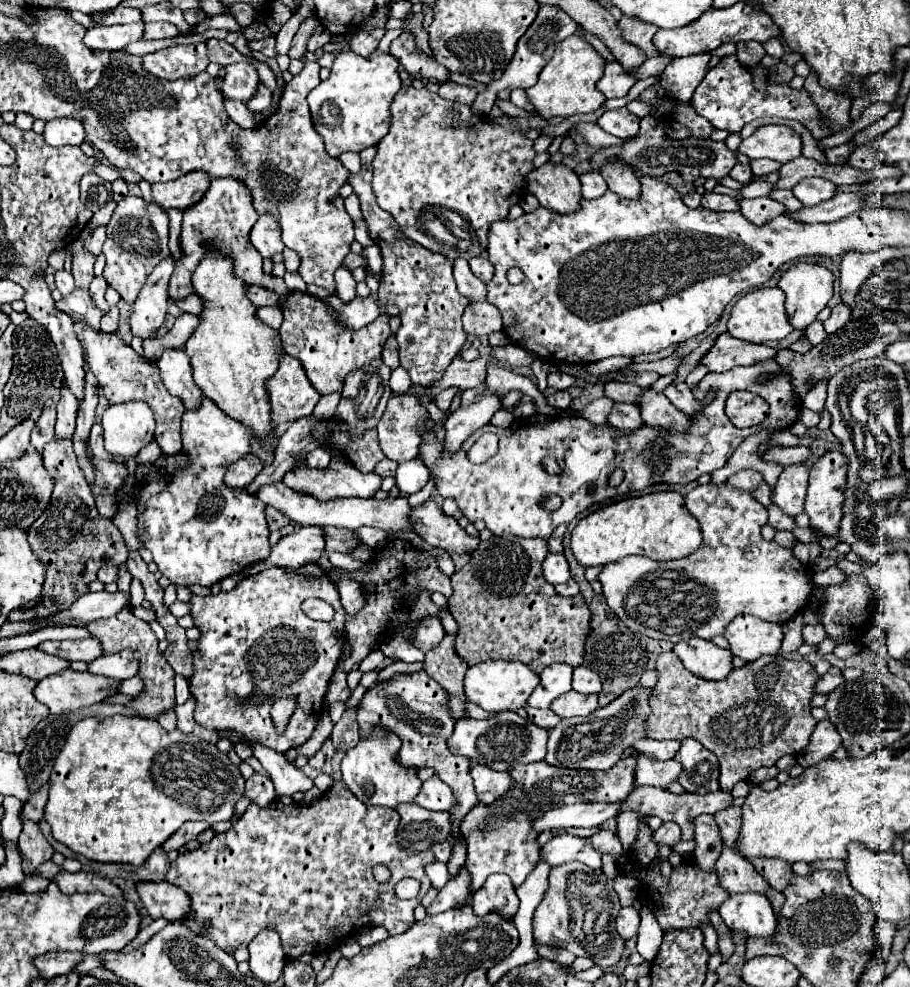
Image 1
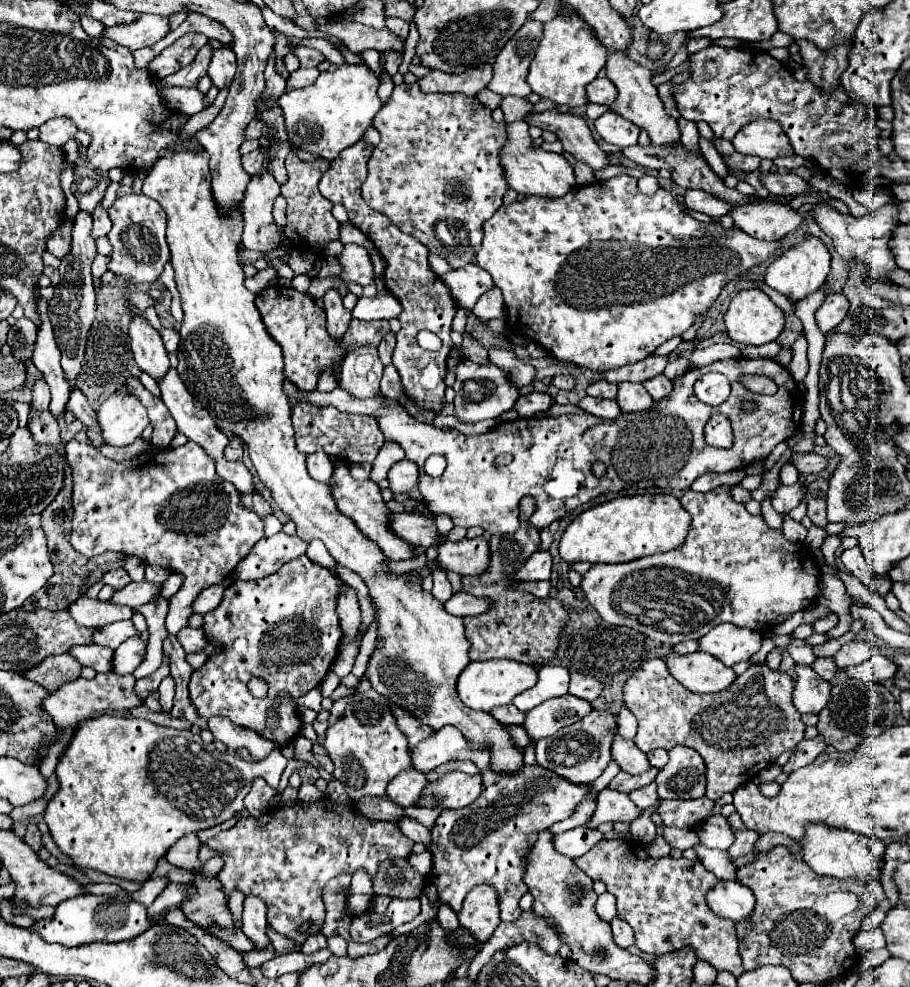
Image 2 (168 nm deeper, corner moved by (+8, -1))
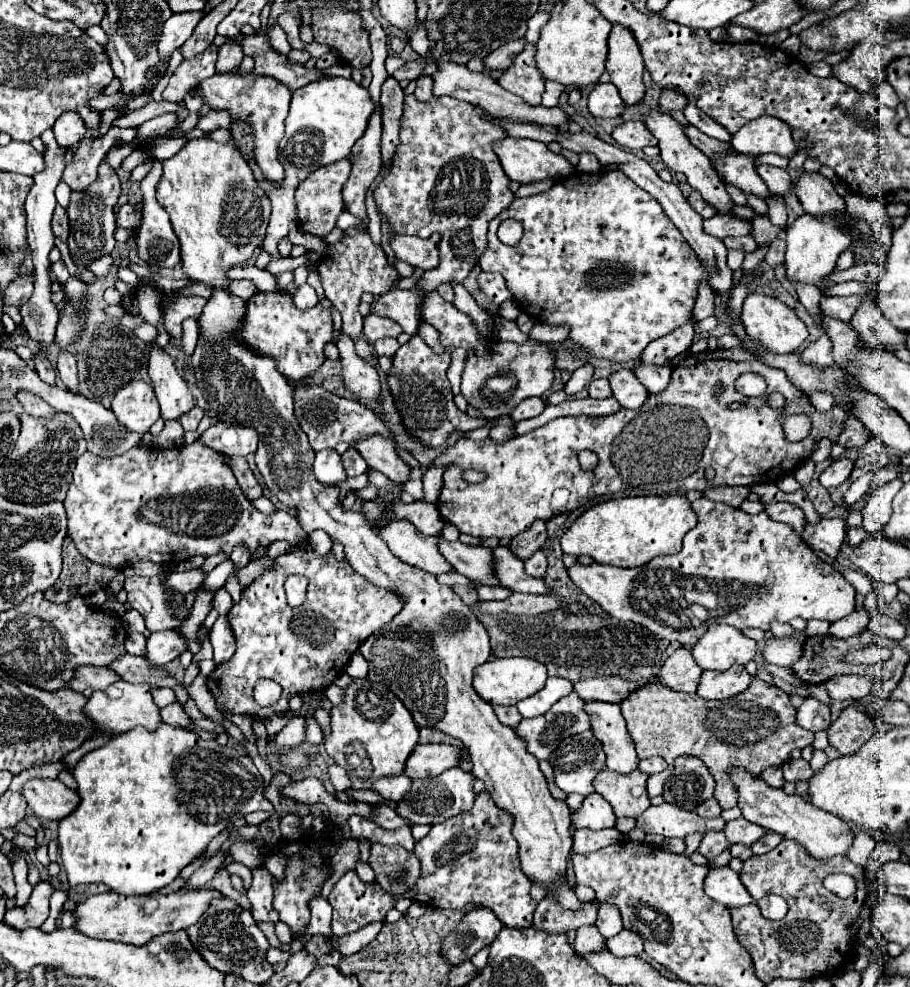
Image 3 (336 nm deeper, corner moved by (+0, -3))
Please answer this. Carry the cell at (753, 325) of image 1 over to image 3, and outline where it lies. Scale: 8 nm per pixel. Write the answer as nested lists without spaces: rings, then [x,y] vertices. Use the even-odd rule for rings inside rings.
[[[748,294],[742,304],[742,322],[746,326],[746,332],[758,340],[764,348],[776,352],[776,354],[788,354],[802,346],[802,342],[808,338],[808,330],[804,322],[798,318],[796,310],[780,302],[778,298],[764,296],[764,294]]]

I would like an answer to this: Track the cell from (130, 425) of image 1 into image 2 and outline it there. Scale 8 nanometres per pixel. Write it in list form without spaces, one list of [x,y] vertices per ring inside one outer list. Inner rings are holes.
[[[120,392],[102,402],[98,424],[108,446],[124,448],[140,438],[142,430],[148,426],[148,414],[136,396]]]

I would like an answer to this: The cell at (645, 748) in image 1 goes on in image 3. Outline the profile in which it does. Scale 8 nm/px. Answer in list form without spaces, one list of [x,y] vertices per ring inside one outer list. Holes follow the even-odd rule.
[[[648,758],[648,760],[638,762],[638,770],[646,772],[646,774],[658,774],[658,772],[662,772],[666,768],[668,768],[668,764],[662,758]]]

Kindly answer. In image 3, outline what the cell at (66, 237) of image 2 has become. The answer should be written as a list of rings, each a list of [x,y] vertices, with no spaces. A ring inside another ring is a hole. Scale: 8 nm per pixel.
[[[56,206],[54,210],[54,218],[52,218],[52,232],[54,236],[66,240],[68,234],[70,234],[70,226],[68,226],[68,216],[66,216],[66,210],[62,206]]]

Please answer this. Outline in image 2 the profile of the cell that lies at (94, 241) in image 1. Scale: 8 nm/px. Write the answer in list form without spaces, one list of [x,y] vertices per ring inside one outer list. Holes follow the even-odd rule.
[[[98,204],[98,208],[96,208],[96,212],[92,214],[92,218],[94,218],[92,238],[106,236],[106,234],[110,232],[110,226],[112,226],[112,222],[110,222],[110,218],[108,218],[108,212],[106,212],[106,210],[102,210],[102,208],[100,208],[100,204]]]

